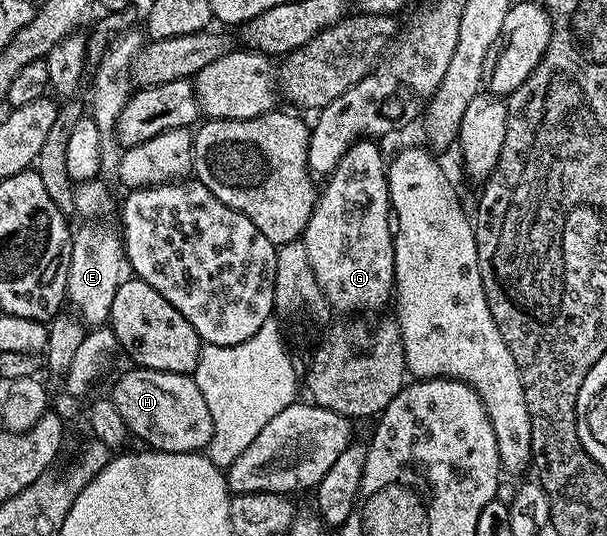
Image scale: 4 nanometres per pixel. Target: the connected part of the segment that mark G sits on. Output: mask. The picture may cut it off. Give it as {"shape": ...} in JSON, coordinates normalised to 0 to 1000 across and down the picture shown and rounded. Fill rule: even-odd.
{"shape":[[[596,257],[565,287],[558,310],[534,338],[522,382],[502,424],[501,451],[512,500],[547,580],[558,586],[608,586],[634,565],[643,565],[651,545],[647,511],[647,442],[644,390],[641,384],[641,325],[636,293],[628,293],[628,276],[619,259]]]}

